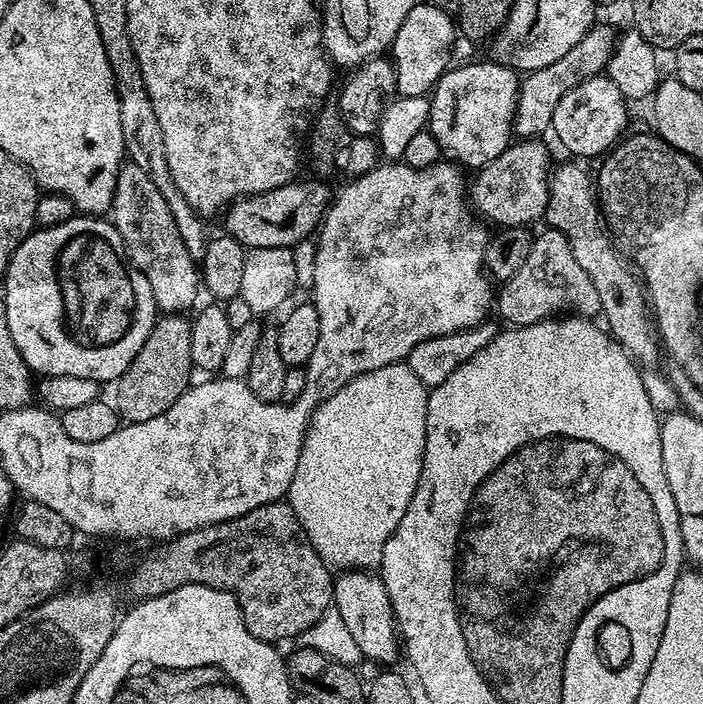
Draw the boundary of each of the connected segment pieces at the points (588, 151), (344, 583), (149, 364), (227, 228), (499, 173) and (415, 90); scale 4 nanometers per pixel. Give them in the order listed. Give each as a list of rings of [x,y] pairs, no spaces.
[[[601,74],[574,86],[562,94],[562,102],[554,110],[551,131],[556,132],[560,144],[576,156],[603,157],[625,135],[624,127],[628,124],[629,101],[614,86],[607,74]]]
[[[344,570],[335,577],[332,586],[332,599],[334,610],[342,614],[342,622],[350,629],[350,635],[354,642],[358,642],[358,650],[365,661],[372,661],[379,666],[392,666],[396,660],[396,648],[398,652],[398,625],[396,615],[392,613],[390,594],[386,594],[386,586],[379,575],[368,570]]]
[[[164,314],[157,319],[156,325],[150,330],[146,342],[142,342],[142,350],[126,366],[126,370],[115,381],[116,400],[114,407],[127,423],[141,424],[150,418],[158,418],[193,383],[194,369],[190,354],[191,319],[184,314]]]
[[[320,180],[283,184],[269,192],[259,192],[256,196],[241,196],[223,213],[223,231],[233,236],[245,250],[260,247],[292,250],[319,229],[333,199],[333,189],[328,189]]]
[[[520,138],[508,145],[508,149],[494,162],[484,165],[470,180],[470,204],[485,221],[493,220],[496,226],[518,228],[531,225],[531,220],[540,220],[548,205],[548,181],[550,179],[550,164],[548,168],[548,148],[540,138]]]
[[[417,2],[406,14],[406,22],[398,26],[398,34],[390,49],[396,90],[402,96],[428,96],[448,71],[452,43],[458,40],[458,24],[449,13],[427,2]]]

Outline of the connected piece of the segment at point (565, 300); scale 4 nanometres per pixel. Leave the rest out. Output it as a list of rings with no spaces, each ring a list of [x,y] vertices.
[[[545,227],[544,232],[536,232],[532,238],[530,254],[526,262],[518,266],[518,274],[499,285],[494,308],[512,326],[536,324],[540,320],[559,317],[561,314],[575,314],[585,318],[601,315],[598,290],[590,282],[590,274],[578,266],[570,242],[556,228]]]

